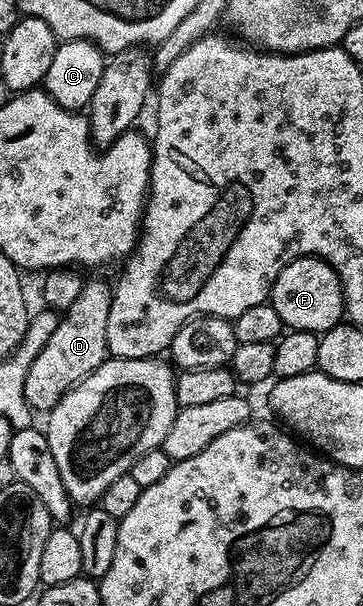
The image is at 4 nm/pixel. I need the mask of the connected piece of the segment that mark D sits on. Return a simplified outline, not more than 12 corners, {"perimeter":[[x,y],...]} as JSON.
{"perimeter":[[87,281],[25,379],[50,411],[107,360],[112,286]]}

